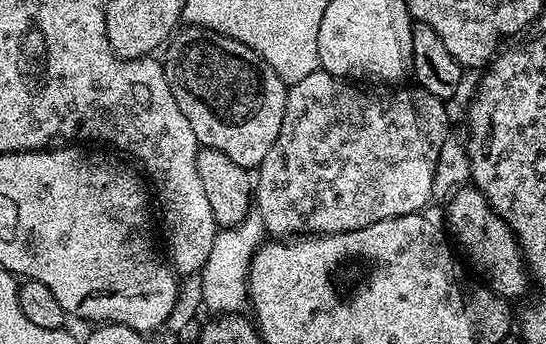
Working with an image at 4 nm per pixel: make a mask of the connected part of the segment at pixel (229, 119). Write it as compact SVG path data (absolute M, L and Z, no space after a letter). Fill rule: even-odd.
M186 25L178 29L169 39L164 54L163 65L167 84L171 84L171 96L175 96L175 104L179 104L183 116L187 116L187 124L191 124L191 132L195 132L198 143L204 149L223 152L227 160L235 160L235 164L240 166L260 166L267 152L271 152L271 144L275 144L279 128L283 128L289 95L285 82L277 75L275 68L271 68L263 56L247 48L247 44L239 44L239 40L214 30L205 30L202 26Z

